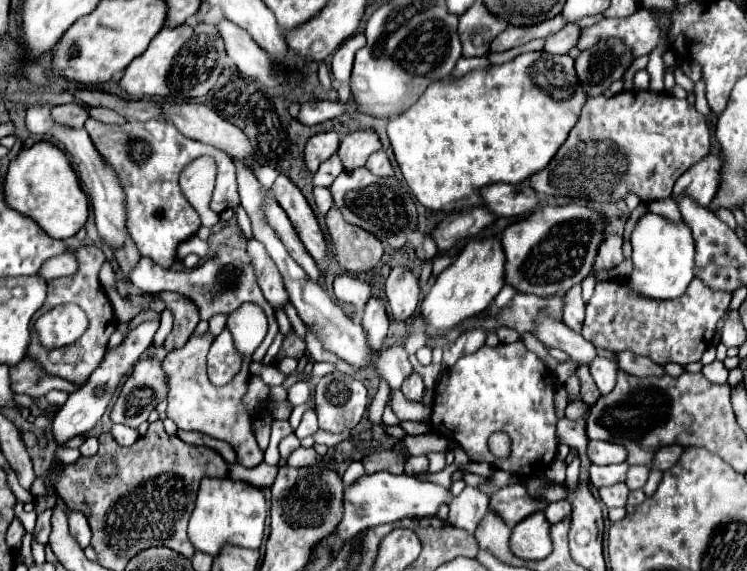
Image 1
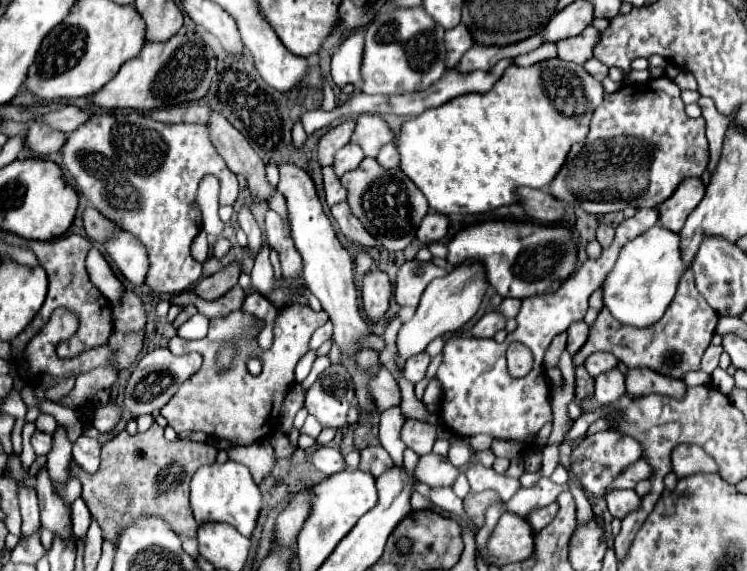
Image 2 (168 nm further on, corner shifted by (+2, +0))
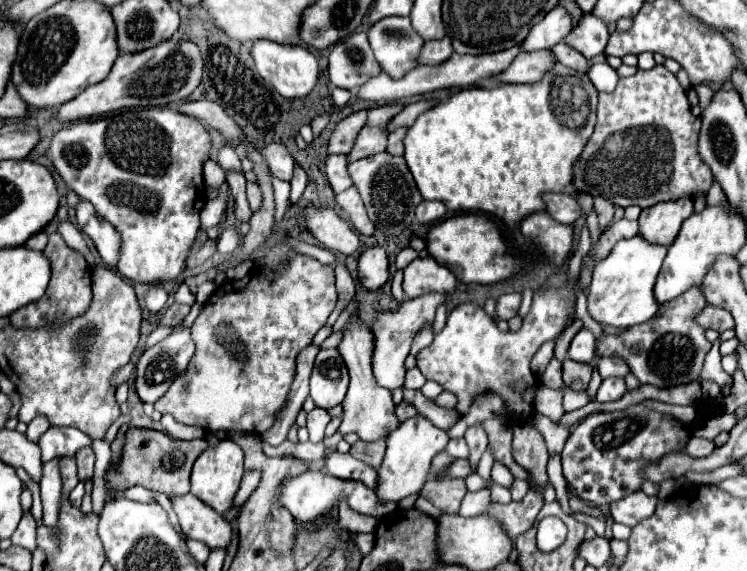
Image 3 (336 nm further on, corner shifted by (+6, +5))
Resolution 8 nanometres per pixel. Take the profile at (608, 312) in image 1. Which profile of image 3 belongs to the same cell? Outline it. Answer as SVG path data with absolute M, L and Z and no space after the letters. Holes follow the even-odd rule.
M690 288L684 292L684 296L678 296L676 300L662 304L658 316L648 320L648 324L640 324L636 328L626 328L626 332L610 336L602 334L598 338L596 354L598 356L620 356L630 372L642 382L642 384L654 384L660 388L686 384L698 380L698 374L702 370L702 362L706 352L712 348L712 344L706 340L706 330L696 322L696 316L700 310L704 310L706 300L702 296L700 288Z

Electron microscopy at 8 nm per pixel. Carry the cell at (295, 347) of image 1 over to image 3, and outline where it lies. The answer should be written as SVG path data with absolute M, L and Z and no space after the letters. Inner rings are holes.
M290 252L288 260L270 274L250 272L242 280L228 280L208 298L190 328L196 354L188 368L154 408L204 430L268 430L286 402L298 352L326 324L336 302L332 268L298 252Z

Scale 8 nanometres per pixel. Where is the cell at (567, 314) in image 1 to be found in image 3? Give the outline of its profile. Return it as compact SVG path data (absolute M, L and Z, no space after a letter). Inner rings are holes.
M582 328L570 344L568 358L576 362L590 362L594 354L596 354L596 338L588 328Z

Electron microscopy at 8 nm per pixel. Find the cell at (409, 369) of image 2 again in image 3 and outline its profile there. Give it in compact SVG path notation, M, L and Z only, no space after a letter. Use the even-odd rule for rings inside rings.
M424 326L418 334L416 334L416 338L414 338L414 342L412 342L412 350L410 350L410 354L412 356L416 356L420 350L424 350L424 348L428 348L428 344L432 344L432 340L434 340L434 334L432 334L432 328L430 326Z

